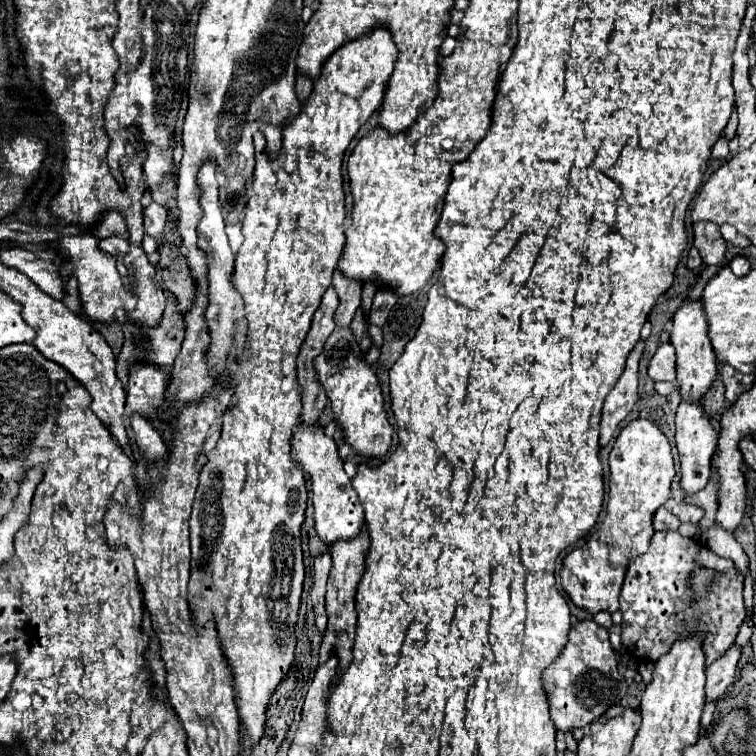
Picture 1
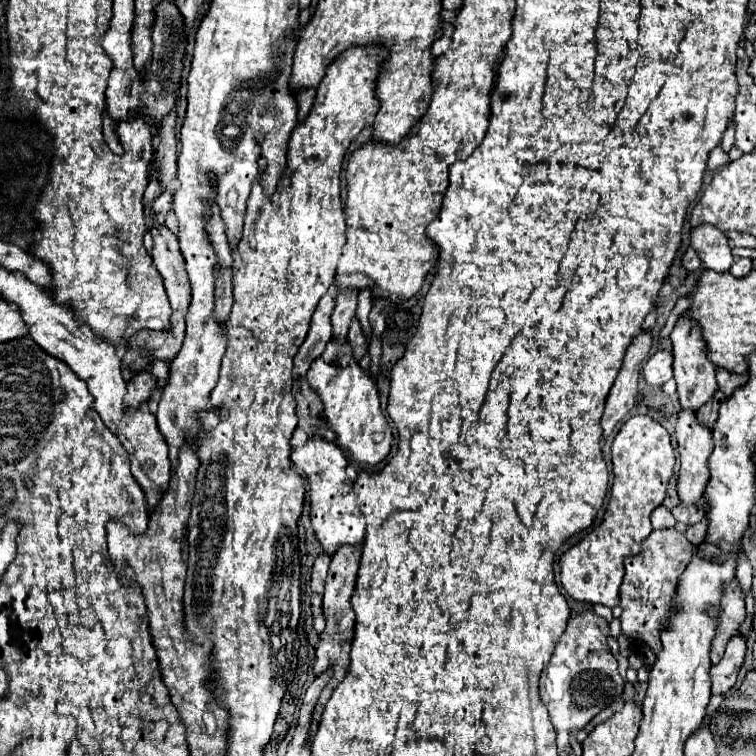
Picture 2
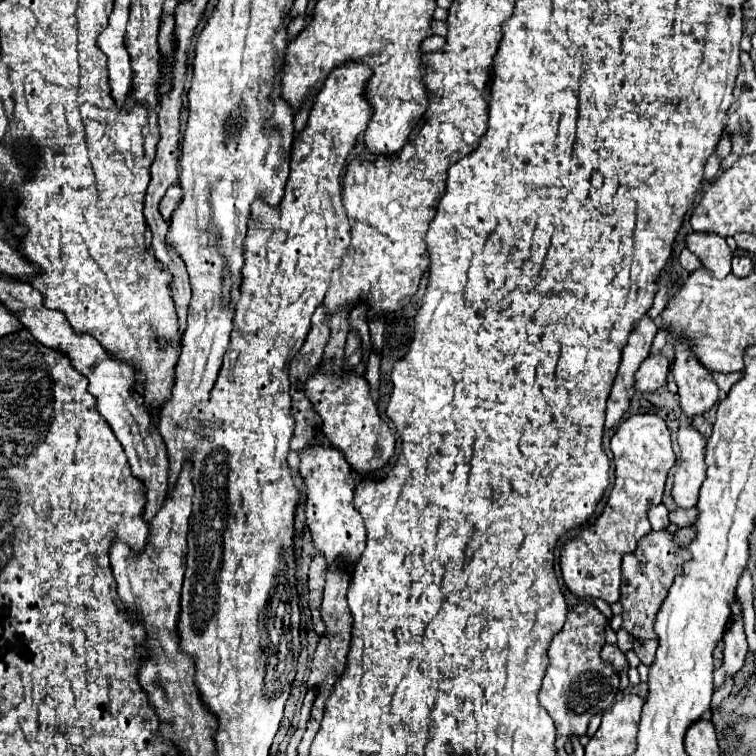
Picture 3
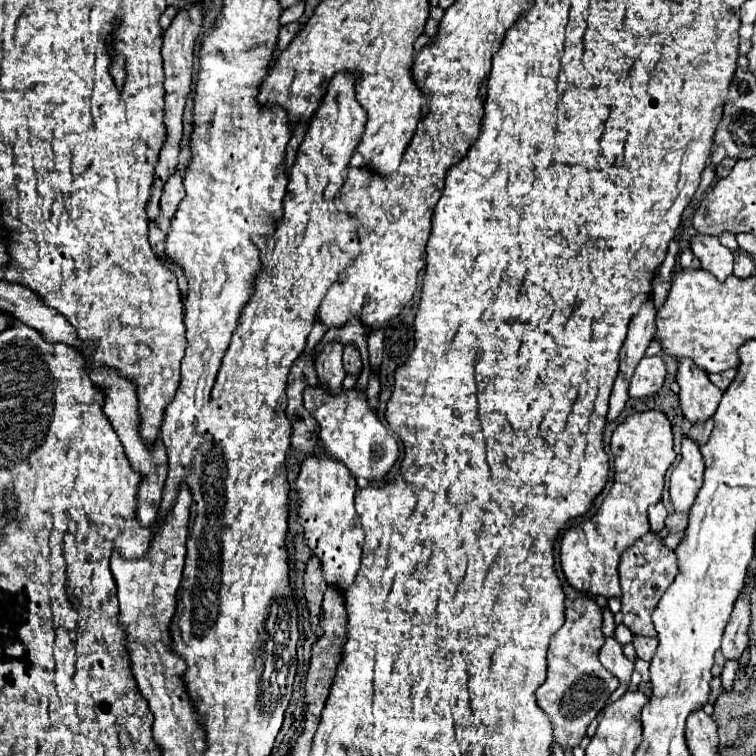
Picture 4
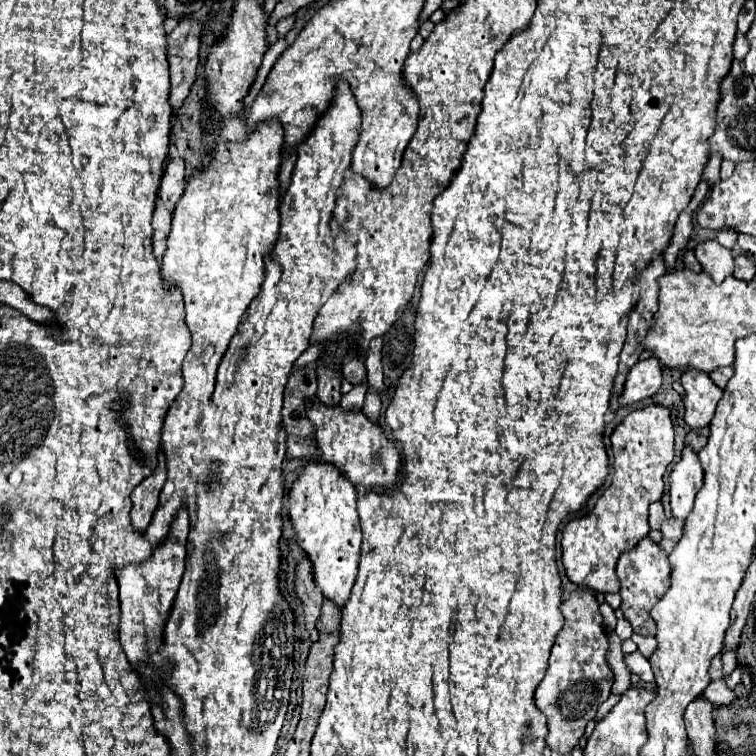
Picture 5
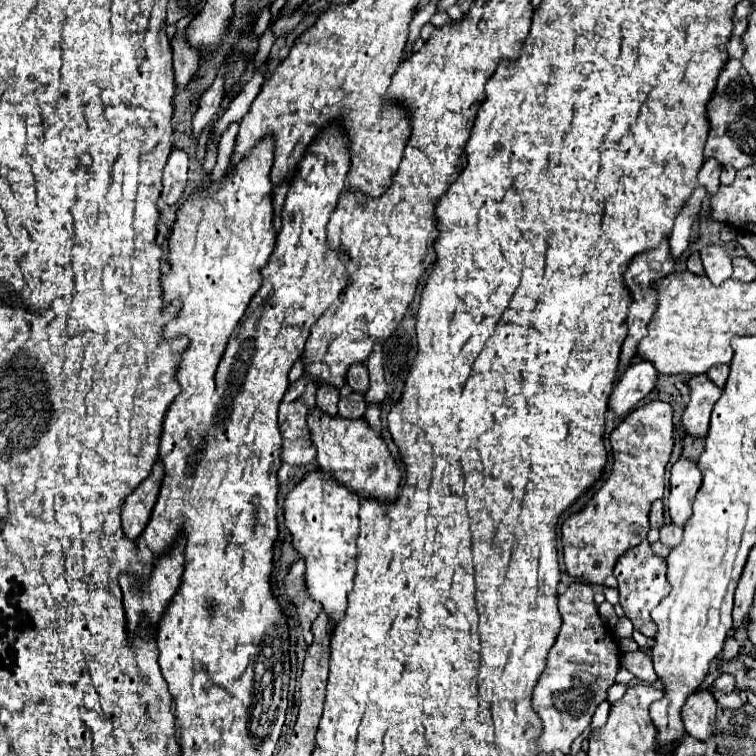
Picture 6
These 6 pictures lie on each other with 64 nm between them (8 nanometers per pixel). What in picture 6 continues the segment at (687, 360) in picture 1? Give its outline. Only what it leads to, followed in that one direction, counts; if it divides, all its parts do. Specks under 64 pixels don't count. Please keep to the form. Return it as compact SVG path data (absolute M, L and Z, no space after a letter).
M706 374L692 376L690 382L690 402L682 414L682 424L688 436L700 438L708 434L708 422L714 404L718 402L722 390L716 388Z

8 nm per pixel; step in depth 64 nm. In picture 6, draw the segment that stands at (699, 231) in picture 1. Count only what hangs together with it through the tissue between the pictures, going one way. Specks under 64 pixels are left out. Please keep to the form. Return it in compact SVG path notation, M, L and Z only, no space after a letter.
M708 246L700 250L700 258L704 264L704 270L712 284L722 284L732 276L732 262L728 254L720 246Z

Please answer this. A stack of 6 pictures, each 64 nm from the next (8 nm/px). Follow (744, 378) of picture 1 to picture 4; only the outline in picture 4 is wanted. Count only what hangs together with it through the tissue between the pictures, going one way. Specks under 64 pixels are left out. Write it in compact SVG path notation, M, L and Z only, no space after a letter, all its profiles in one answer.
M730 368L730 370L724 370L724 372L720 372L720 374L710 374L710 380L712 380L712 384L716 384L720 390L726 390L734 376L736 376L736 370Z

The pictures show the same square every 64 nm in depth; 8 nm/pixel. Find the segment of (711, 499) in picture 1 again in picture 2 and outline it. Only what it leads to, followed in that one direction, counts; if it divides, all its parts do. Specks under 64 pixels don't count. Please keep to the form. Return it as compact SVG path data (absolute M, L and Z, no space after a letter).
M702 520L700 524L690 526L690 528L684 532L684 536L688 538L688 542L692 542L692 544L698 544L704 534L706 534L706 520Z

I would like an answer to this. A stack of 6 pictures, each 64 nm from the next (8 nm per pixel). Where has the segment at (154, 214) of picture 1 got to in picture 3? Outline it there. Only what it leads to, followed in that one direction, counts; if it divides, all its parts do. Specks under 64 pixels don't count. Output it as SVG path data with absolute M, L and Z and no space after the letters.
M176 182L176 184L172 184L172 186L166 190L166 194L164 194L162 202L160 202L160 212L162 212L162 218L164 218L166 222L170 220L174 208L178 208L180 200L182 200L182 186Z

